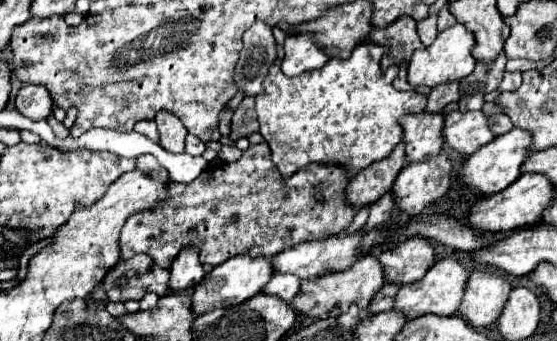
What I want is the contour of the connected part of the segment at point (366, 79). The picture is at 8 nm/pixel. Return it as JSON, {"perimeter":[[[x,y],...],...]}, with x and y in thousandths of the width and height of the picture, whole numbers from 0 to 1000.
{"perimeter":[[[654,123],[636,141],[625,176],[592,170],[589,188],[575,205],[560,205],[528,229],[510,223],[499,188],[492,188],[474,235],[474,270],[460,282],[460,340],[467,358],[467,393],[481,416],[488,440],[488,475],[499,487],[510,522],[524,516],[535,493],[557,475],[596,475],[618,481],[632,510],[654,499],[675,469],[693,463],[704,434],[722,411],[722,375],[715,364],[718,340],[758,328],[765,317],[765,282],[754,270],[718,270],[704,252],[711,223],[711,199],[700,194],[693,205],[682,199],[682,176],[693,141],[679,129]]]}

